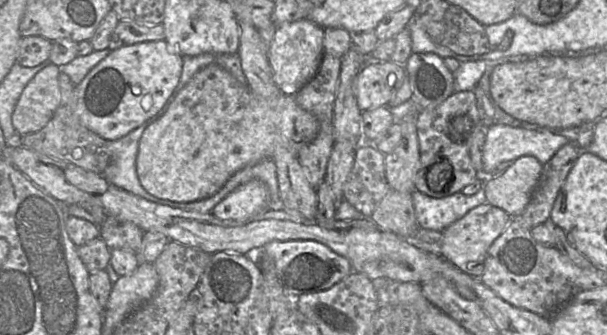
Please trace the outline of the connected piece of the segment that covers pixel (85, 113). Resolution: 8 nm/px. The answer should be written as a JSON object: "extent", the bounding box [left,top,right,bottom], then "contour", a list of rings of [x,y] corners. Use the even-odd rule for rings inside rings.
{"extent":[74,39,183,141],"contour":[[[164,39],[135,43],[111,50],[74,89],[74,111],[78,122],[107,141],[122,138],[152,118],[166,105],[179,83],[182,66],[183,57],[171,50]],[[137,85],[142,88],[139,95],[133,92],[133,88]],[[143,95],[151,96],[152,105],[148,110],[142,107]]]}

